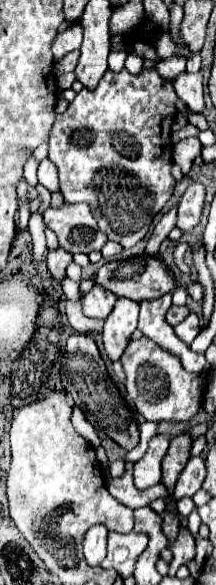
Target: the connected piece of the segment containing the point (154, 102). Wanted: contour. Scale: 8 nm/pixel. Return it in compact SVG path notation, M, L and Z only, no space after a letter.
M125 68L121 72L107 70L95 90L83 88L69 104L67 112L55 116L55 124L49 132L47 156L59 170L59 190L63 198L71 204L87 202L99 222L99 228L109 240L119 242L123 248L131 248L145 238L153 216L173 194L171 124L177 114L177 100L179 96L173 80L161 78L155 68L143 68L139 74L129 74Z

